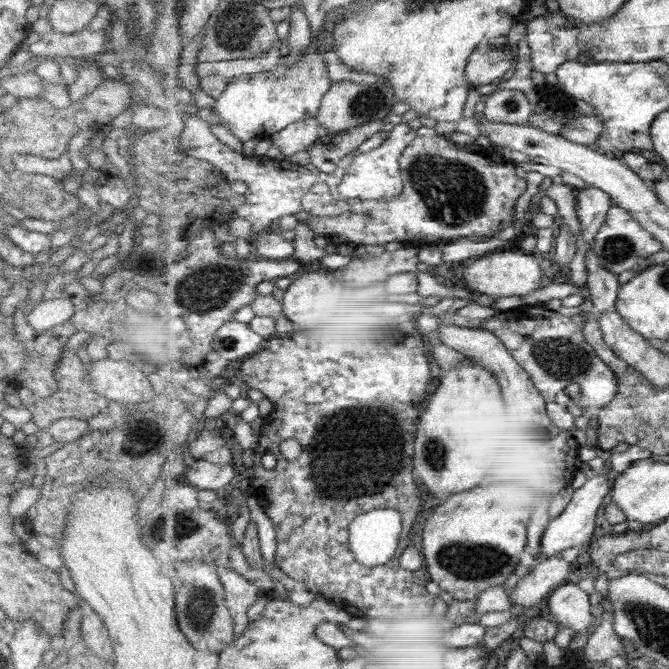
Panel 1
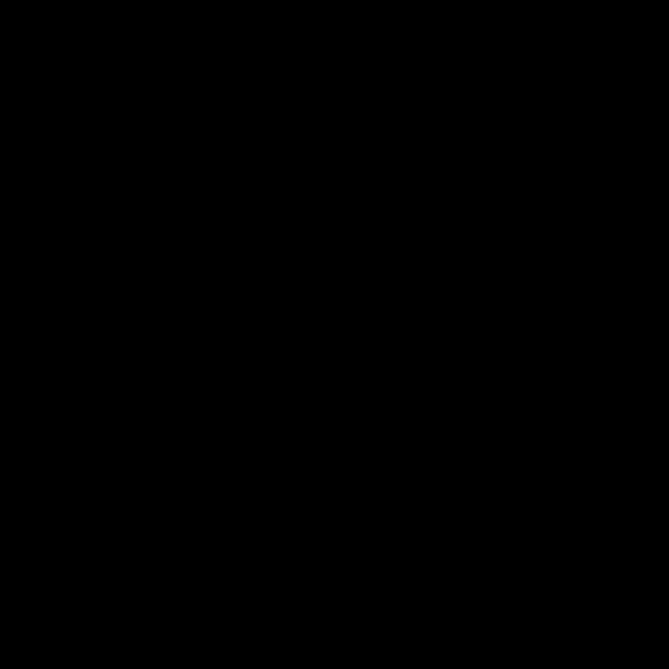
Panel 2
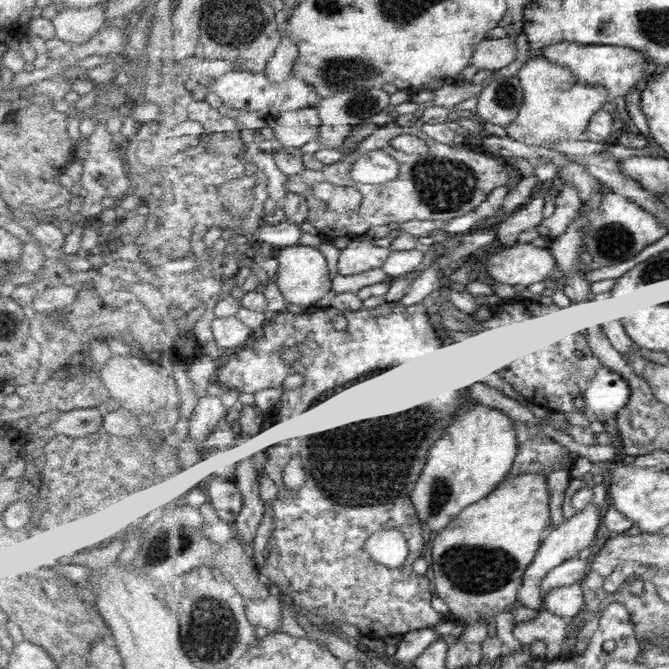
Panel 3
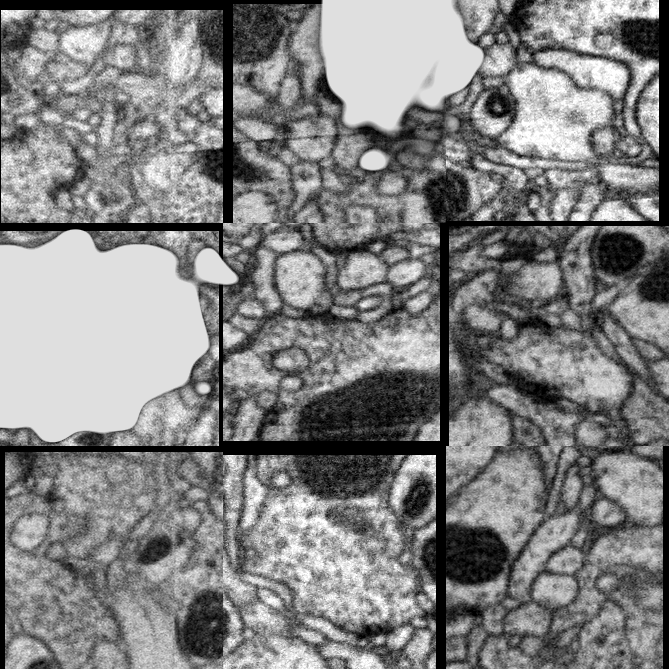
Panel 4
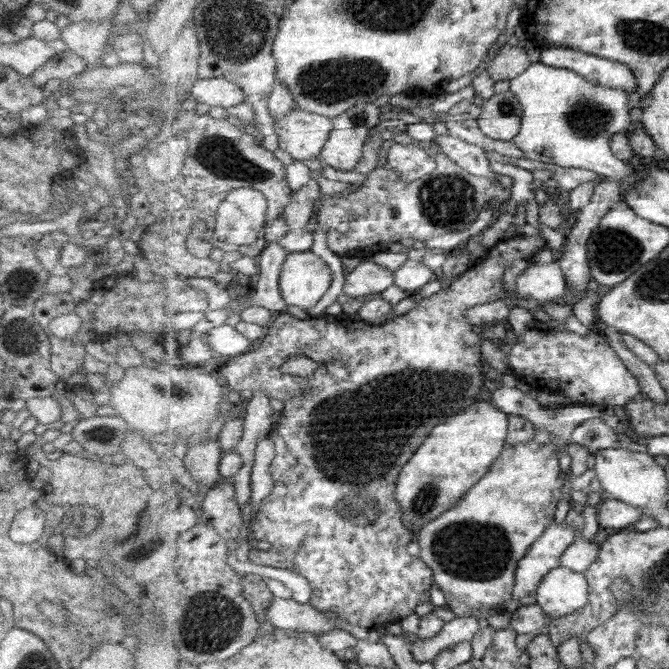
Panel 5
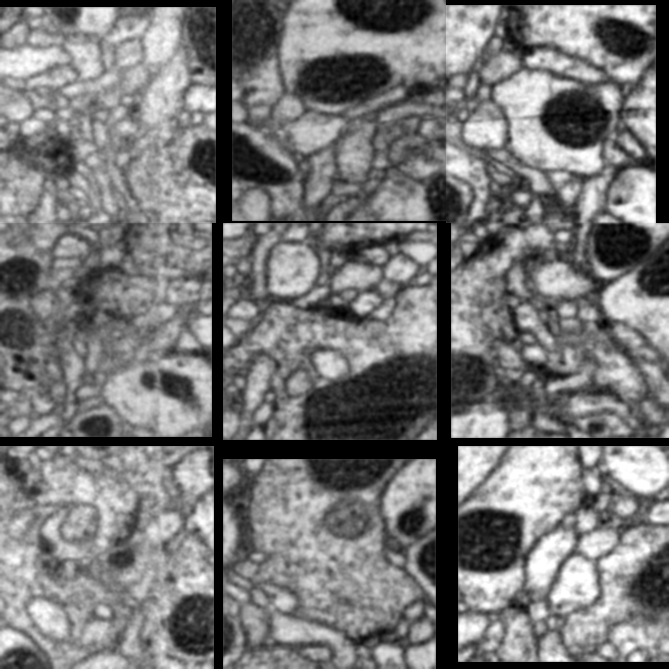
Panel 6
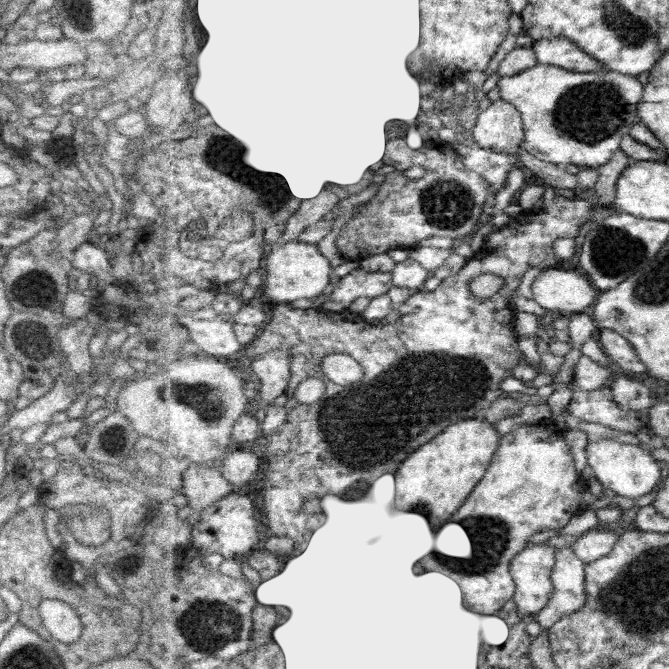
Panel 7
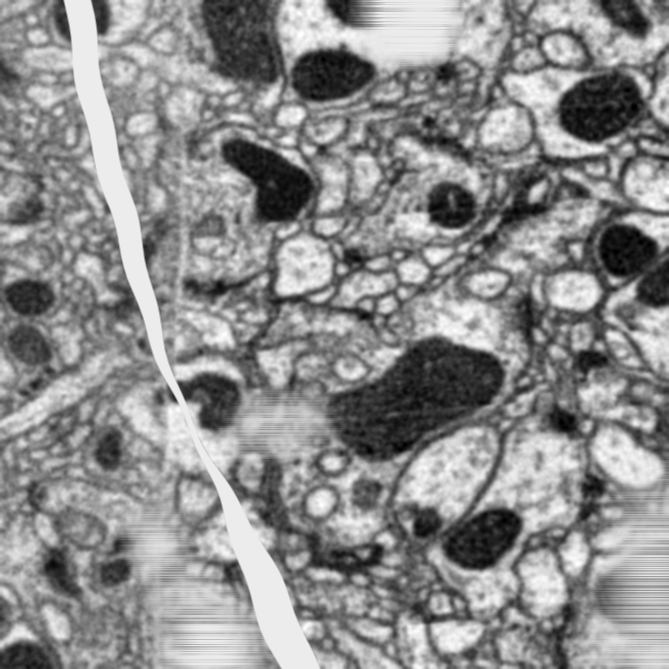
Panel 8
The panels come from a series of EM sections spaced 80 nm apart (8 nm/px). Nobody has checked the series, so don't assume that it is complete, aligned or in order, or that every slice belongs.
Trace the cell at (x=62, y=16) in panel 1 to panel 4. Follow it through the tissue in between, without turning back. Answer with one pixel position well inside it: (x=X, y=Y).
(x=83, y=45)

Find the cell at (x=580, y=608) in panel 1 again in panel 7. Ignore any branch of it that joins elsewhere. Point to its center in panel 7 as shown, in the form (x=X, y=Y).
(x=569, y=571)

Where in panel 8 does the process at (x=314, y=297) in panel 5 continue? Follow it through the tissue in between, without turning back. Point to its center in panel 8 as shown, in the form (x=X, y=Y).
(x=305, y=264)

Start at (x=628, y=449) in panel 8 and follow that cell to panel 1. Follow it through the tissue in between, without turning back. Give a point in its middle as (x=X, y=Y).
(x=649, y=492)

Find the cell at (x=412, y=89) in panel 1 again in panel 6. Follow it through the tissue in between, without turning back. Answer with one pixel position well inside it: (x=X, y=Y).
(x=339, y=46)

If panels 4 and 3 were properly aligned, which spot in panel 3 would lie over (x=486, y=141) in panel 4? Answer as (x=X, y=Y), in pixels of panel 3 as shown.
(x=492, y=134)

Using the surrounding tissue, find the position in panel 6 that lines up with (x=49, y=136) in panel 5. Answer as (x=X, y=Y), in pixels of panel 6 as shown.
(x=42, y=143)

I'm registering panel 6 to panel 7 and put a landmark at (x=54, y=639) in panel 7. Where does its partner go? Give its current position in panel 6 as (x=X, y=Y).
(x=44, y=639)

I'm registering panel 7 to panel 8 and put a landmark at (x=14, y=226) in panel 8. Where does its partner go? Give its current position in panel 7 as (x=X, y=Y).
(x=24, y=223)

